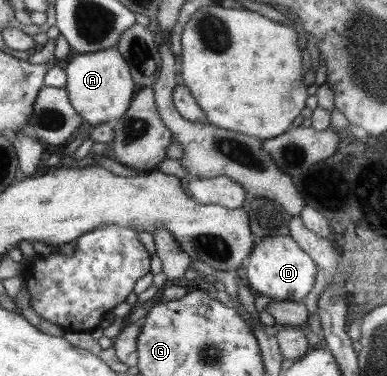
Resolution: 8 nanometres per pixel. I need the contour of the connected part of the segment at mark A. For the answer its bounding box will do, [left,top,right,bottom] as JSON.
[63,48,135,126]

